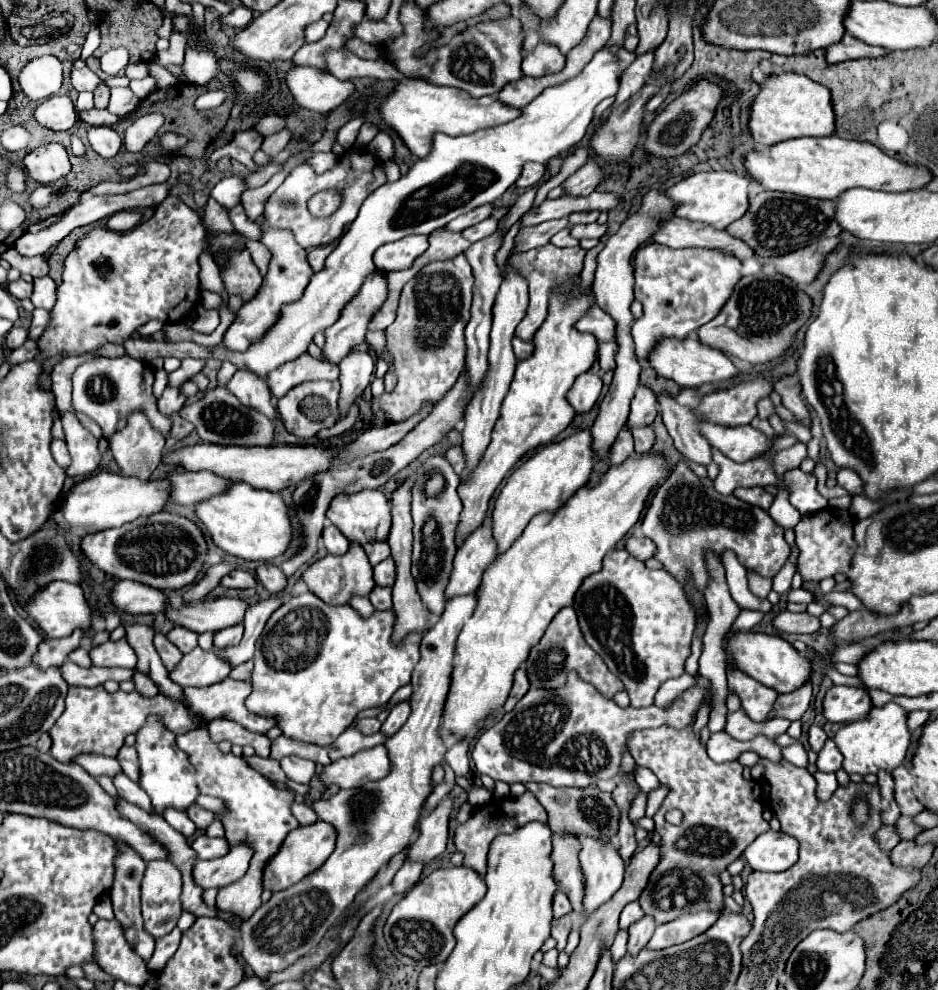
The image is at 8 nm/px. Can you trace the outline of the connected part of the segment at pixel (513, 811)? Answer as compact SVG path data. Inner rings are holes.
M525 792L523 796L519 798L491 798L485 806L477 806L471 814L471 818L465 822L465 824L459 824L455 828L455 848L459 852L463 852L465 860L463 860L463 866L467 868L473 868L479 876L485 876L487 872L487 852L489 852L489 846L493 842L493 838L497 834L503 834L503 832L513 832L521 826L525 826L527 822L543 822L547 824L547 812L545 808L537 802L537 798L531 794L531 792Z

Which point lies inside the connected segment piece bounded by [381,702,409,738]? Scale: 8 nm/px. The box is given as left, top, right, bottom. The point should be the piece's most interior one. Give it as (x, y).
(397, 716)

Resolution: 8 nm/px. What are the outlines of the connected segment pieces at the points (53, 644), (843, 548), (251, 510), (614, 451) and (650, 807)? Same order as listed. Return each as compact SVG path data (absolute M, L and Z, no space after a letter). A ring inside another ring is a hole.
M93 628L83 634L83 632L73 632L73 636L69 638L59 638L59 640L47 640L41 642L37 652L33 654L33 664L41 670L47 670L51 666L61 666L63 662L67 662L69 652L73 652L83 638L93 638Z
M831 508L819 510L815 514L805 516L795 526L795 542L801 550L799 554L799 570L805 582L821 582L823 578L835 576L837 572L847 572L853 552L857 550L853 544L853 524L841 522Z
M237 482L231 484L231 488L221 494L221 496L213 496L201 504L195 506L195 514L199 516L199 520L205 524L205 528L209 530L213 542L225 550L231 556L243 558L243 560L253 560L253 562L269 562L277 556L281 556L293 538L293 526L291 526L291 518L289 518L289 506L283 500L283 496L279 492L269 492L269 490L257 490L251 488L245 482Z
M625 428L625 430L621 430L621 434L617 436L613 448L609 450L609 460L611 460L611 464L621 464L621 462L625 462L627 456L631 456L631 454L633 454L633 436L631 436L631 432Z
M663 786L663 788L659 788L657 792L651 792L651 794L649 794L649 798L647 798L647 816L649 816L649 818L657 812L657 808L659 808L661 802L663 802L663 798L667 796L667 792L669 792L669 788Z

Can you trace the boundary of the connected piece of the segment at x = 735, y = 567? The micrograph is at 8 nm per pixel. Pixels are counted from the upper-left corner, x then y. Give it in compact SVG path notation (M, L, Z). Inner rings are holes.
M725 550L721 554L721 562L725 566L727 572L727 584L729 584L729 592L733 596L733 600L741 606L741 608L751 608L751 610L761 610L761 612L769 612L771 610L771 602L767 598L757 598L755 594L749 592L747 588L747 570L745 566L737 560L735 552Z

